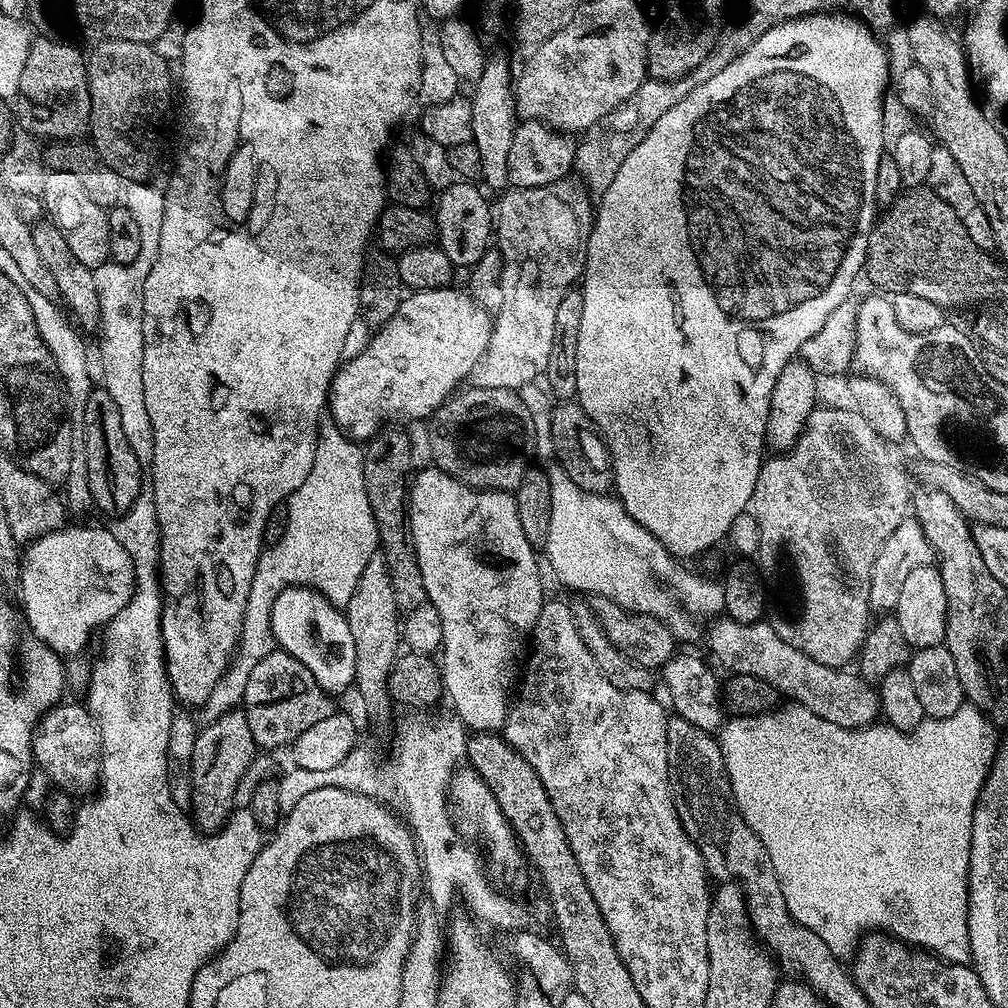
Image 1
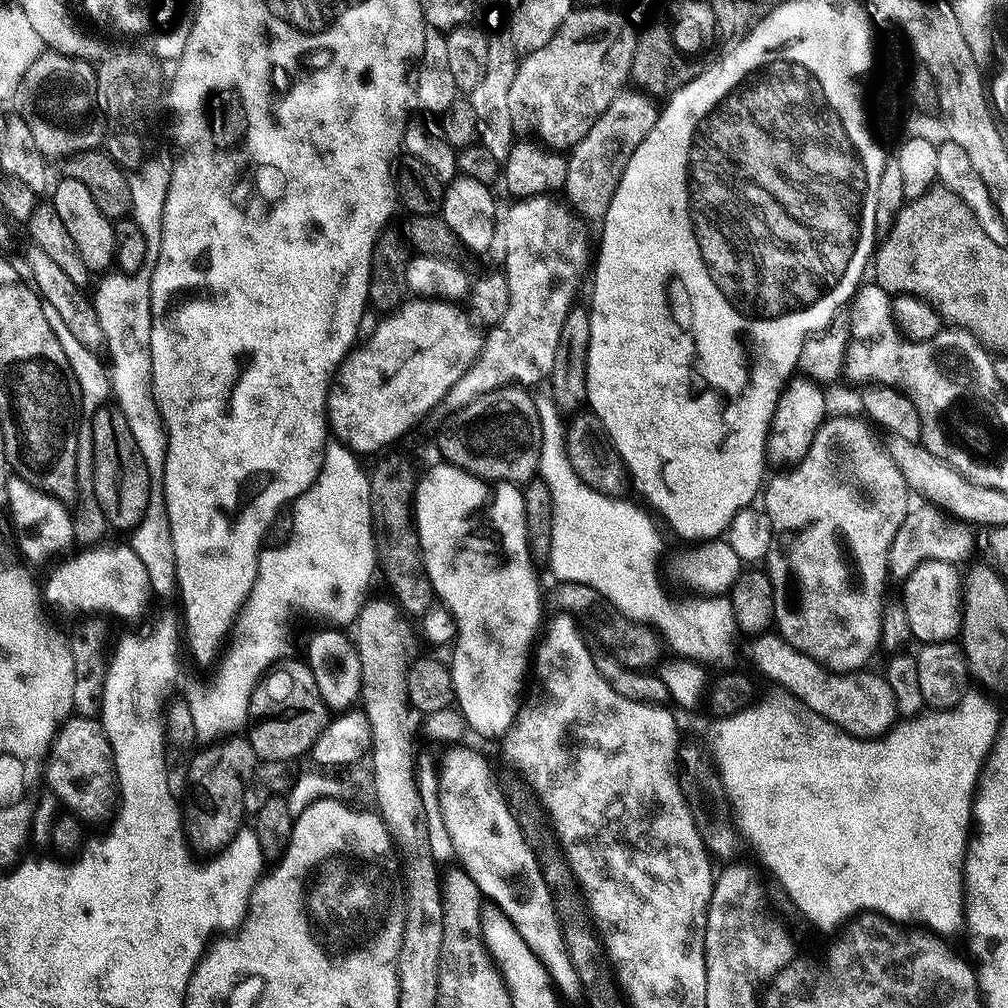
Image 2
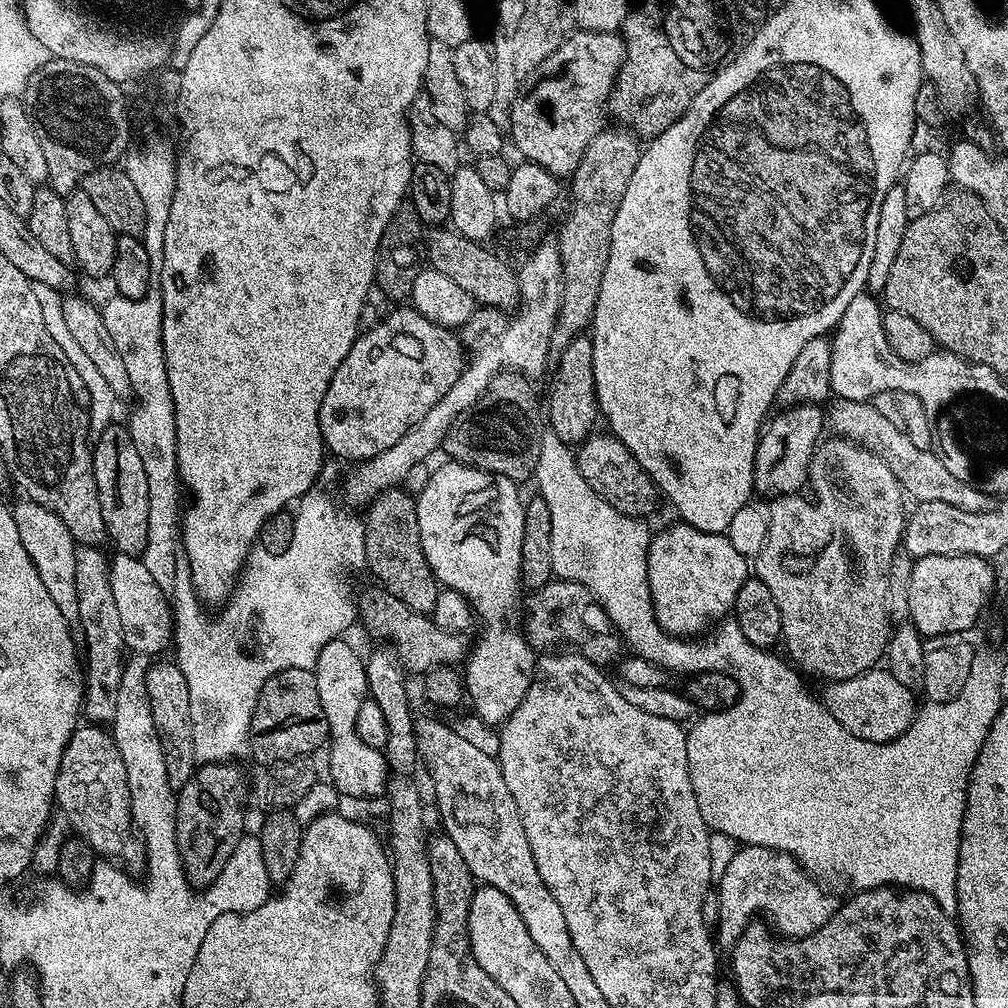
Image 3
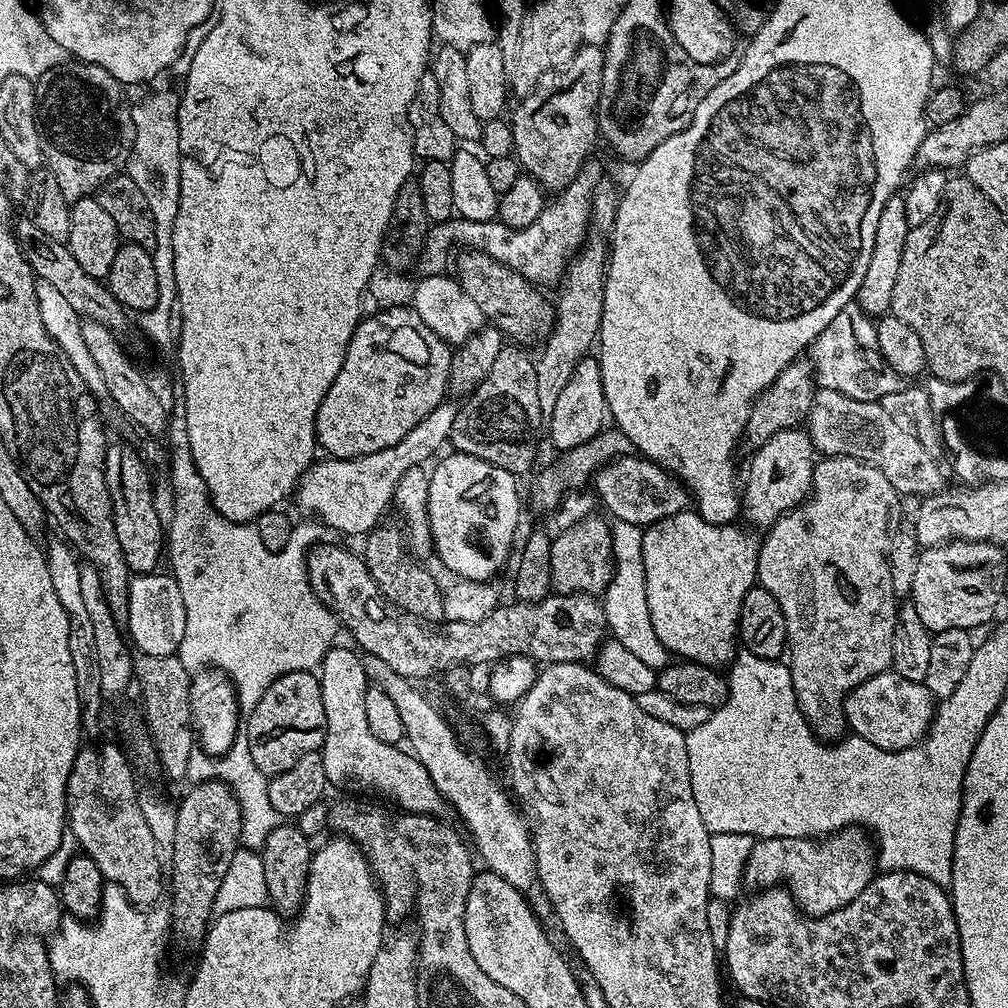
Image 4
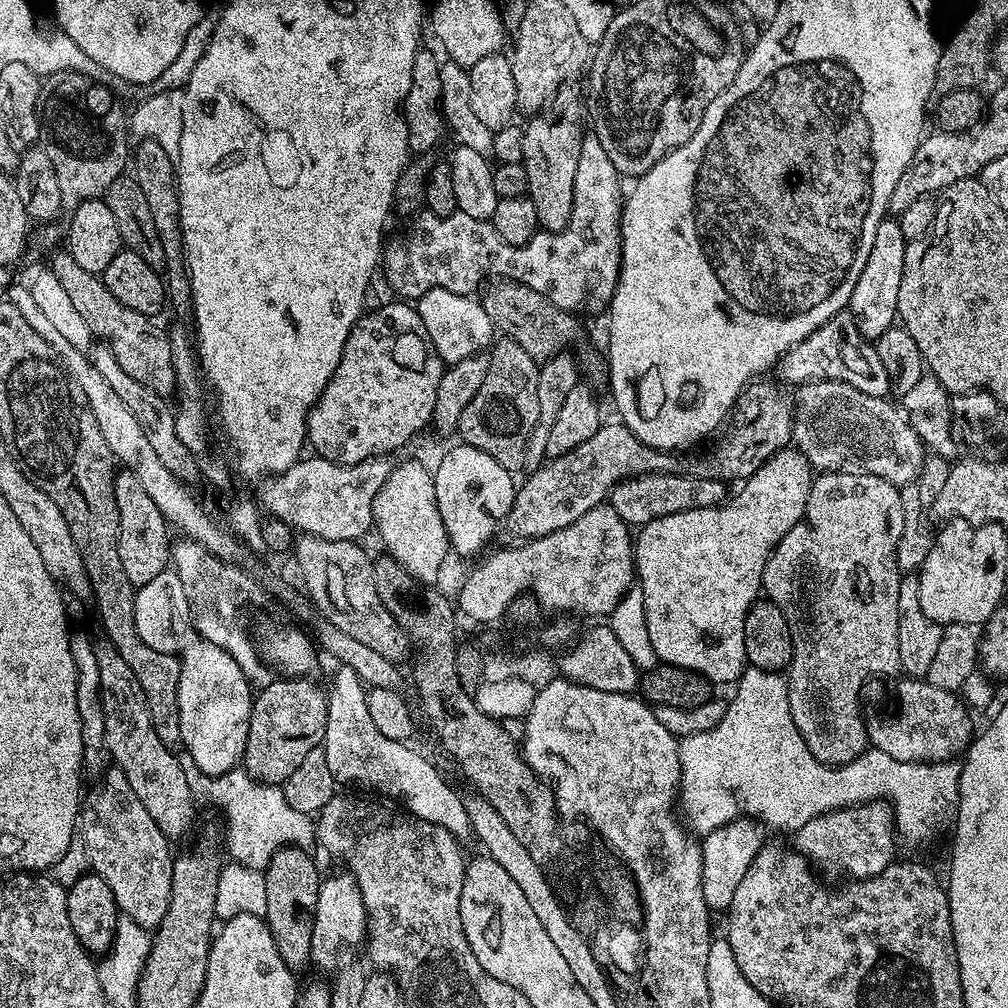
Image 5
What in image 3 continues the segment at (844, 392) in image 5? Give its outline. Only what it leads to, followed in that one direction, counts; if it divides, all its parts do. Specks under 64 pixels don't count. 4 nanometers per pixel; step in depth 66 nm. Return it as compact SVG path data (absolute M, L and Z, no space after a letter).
M836 398L831 401L831 404L832 409L829 407L826 412L827 431L833 437L849 440L851 444L857 444L860 448L865 448L866 451L874 453L875 456L882 457L890 466L894 478L898 478L901 489L909 497L912 495L914 498L913 501L921 504L942 502L951 508L958 507L967 512L988 511L990 507L988 493L978 490L966 482L958 482L958 478L954 478L954 474L950 474L950 470L946 470L946 466L942 466L940 457L935 451L927 452L926 450L918 450L918 446L914 446L914 442L910 442L910 438L906 438L906 434L902 434L902 430L898 430L898 426L894 426L894 422L890 422L890 418L885 418L882 414L878 414L878 410L874 410L874 406L869 401L841 400Z

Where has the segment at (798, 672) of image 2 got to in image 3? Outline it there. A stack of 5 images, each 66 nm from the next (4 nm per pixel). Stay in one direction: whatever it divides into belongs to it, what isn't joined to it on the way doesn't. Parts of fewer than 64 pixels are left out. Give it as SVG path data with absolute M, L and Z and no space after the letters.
M883 667L871 668L854 678L838 680L827 685L822 703L833 718L850 734L875 744L897 740L911 726L918 711L918 700L911 689L902 686Z

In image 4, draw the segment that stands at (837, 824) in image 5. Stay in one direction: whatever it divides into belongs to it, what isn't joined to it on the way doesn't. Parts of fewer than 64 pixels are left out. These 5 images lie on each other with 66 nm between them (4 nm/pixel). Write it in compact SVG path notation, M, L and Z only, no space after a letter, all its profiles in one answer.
M859 826L844 828L840 832L833 832L831 836L820 838L760 838L748 850L748 861L744 864L745 885L752 890L783 886L792 894L796 907L806 916L818 917L830 914L858 898L862 890L874 879L877 871L876 853L869 833Z

